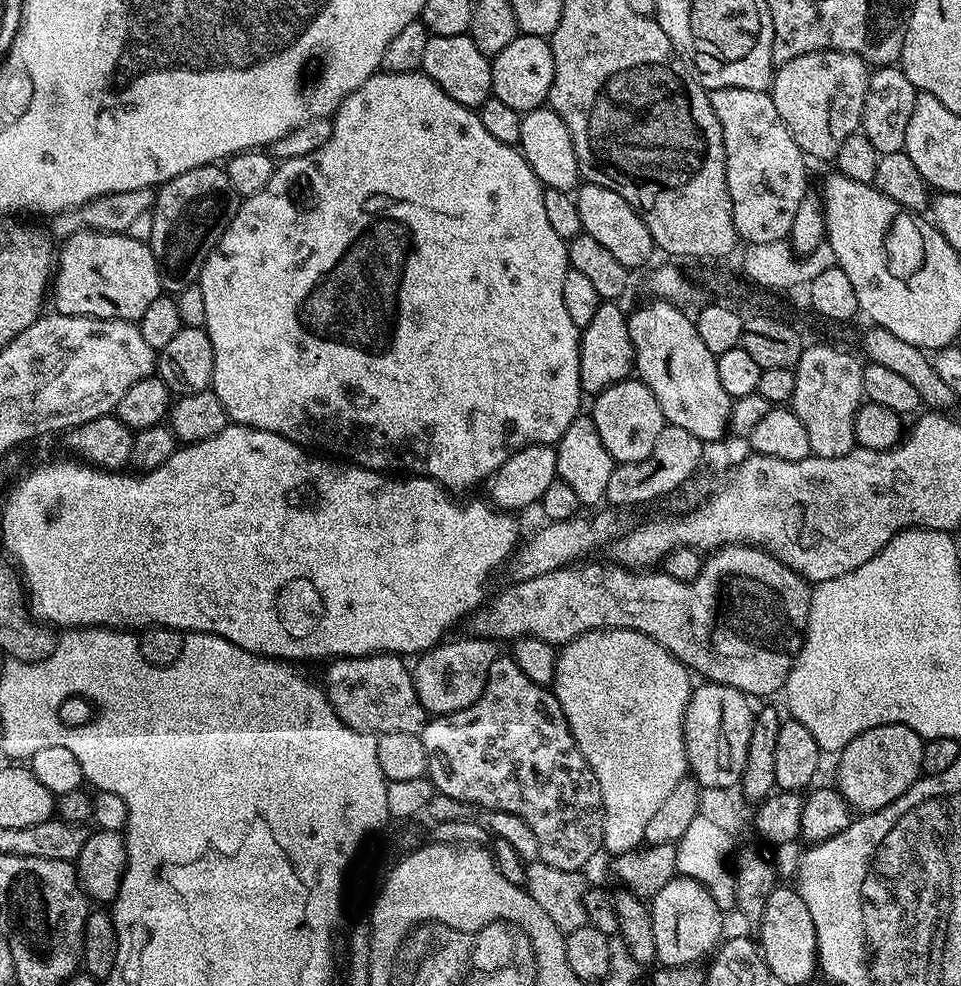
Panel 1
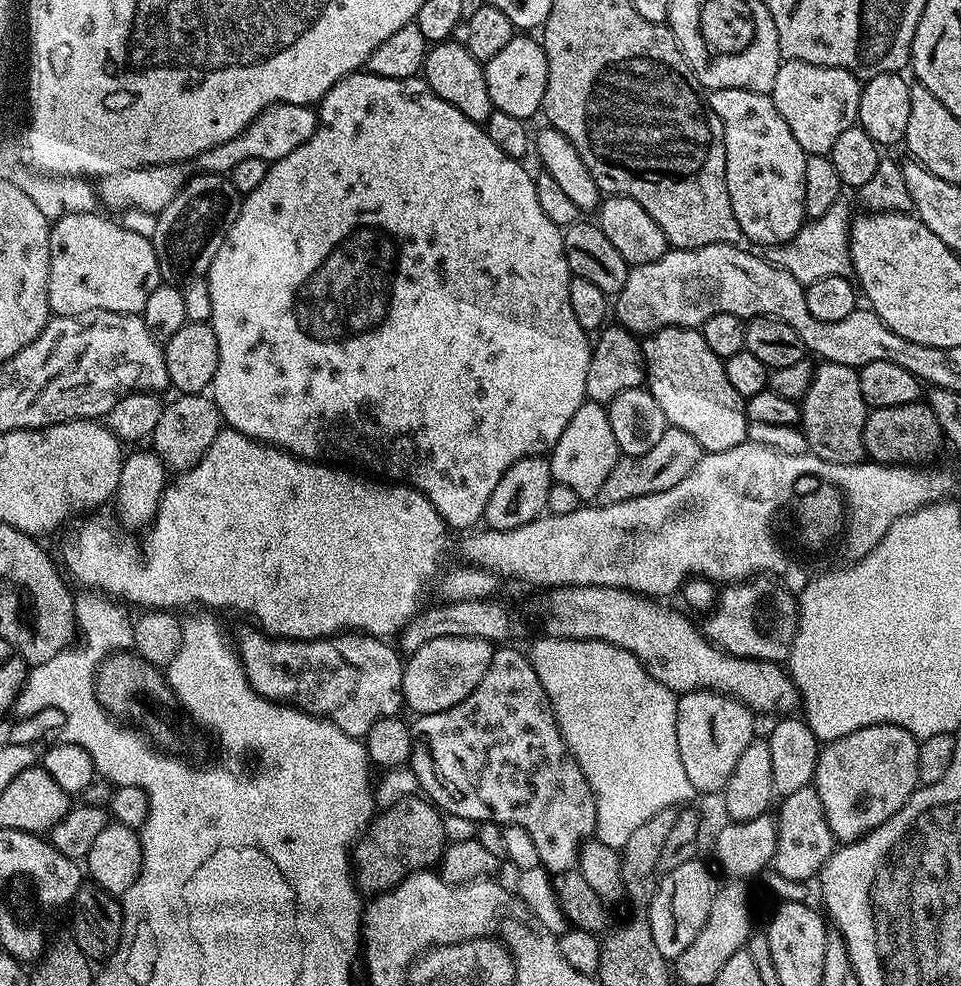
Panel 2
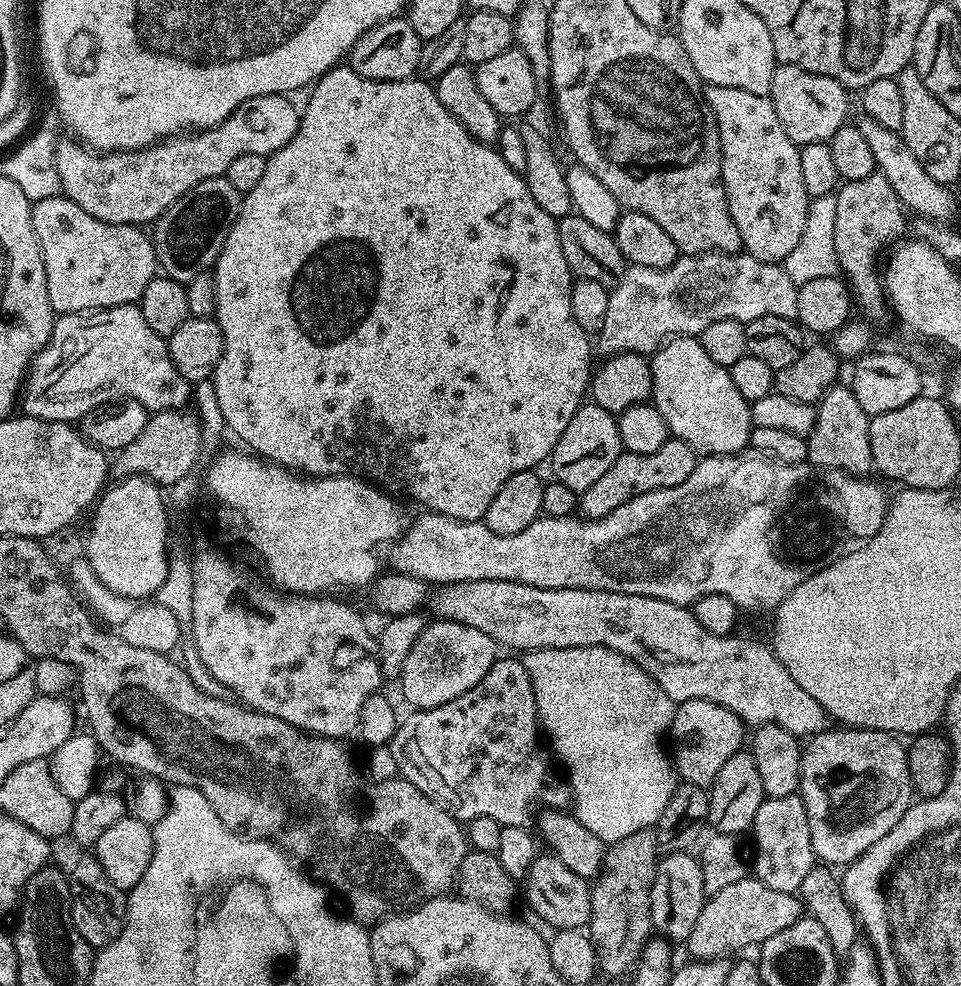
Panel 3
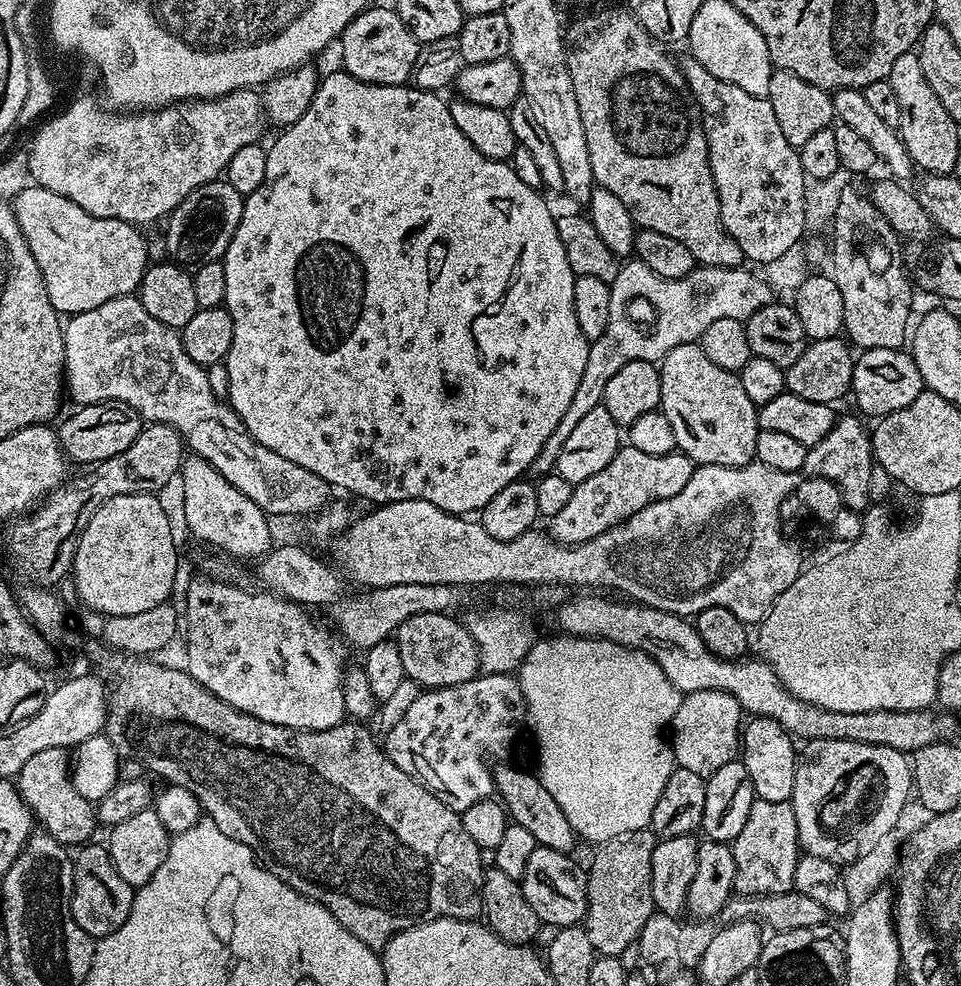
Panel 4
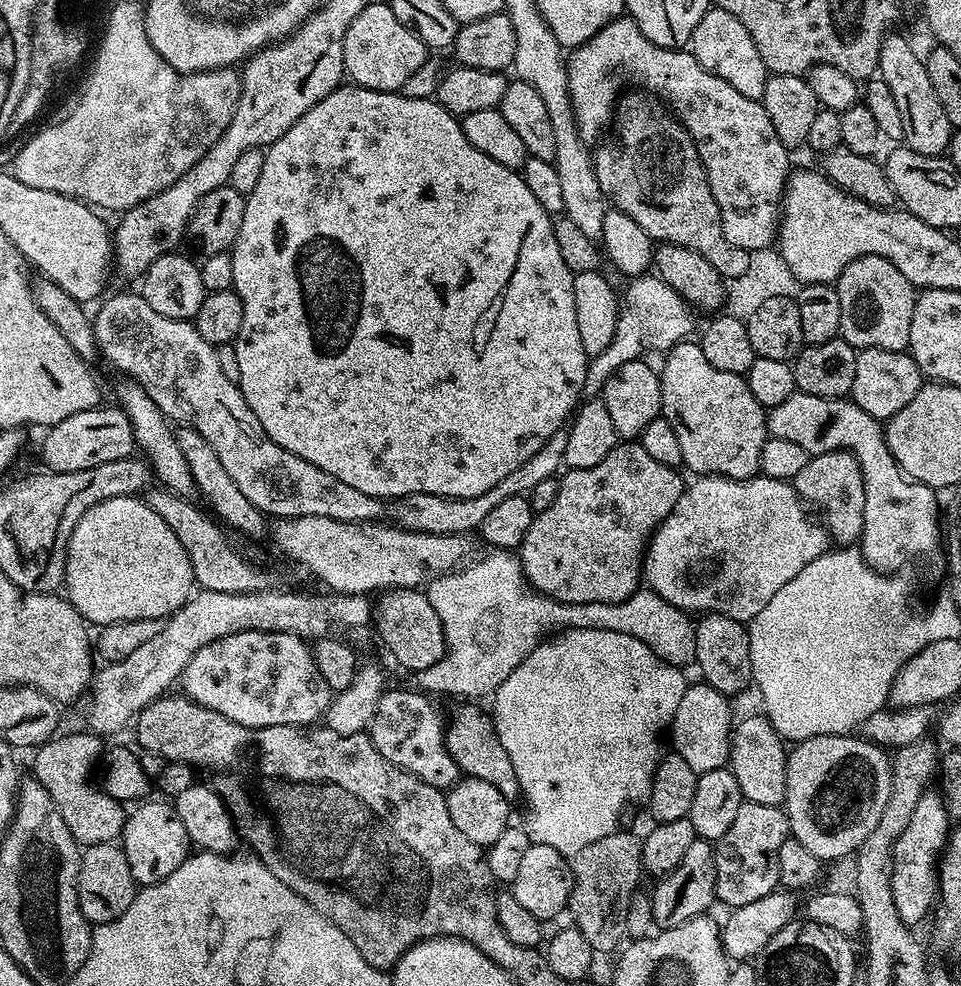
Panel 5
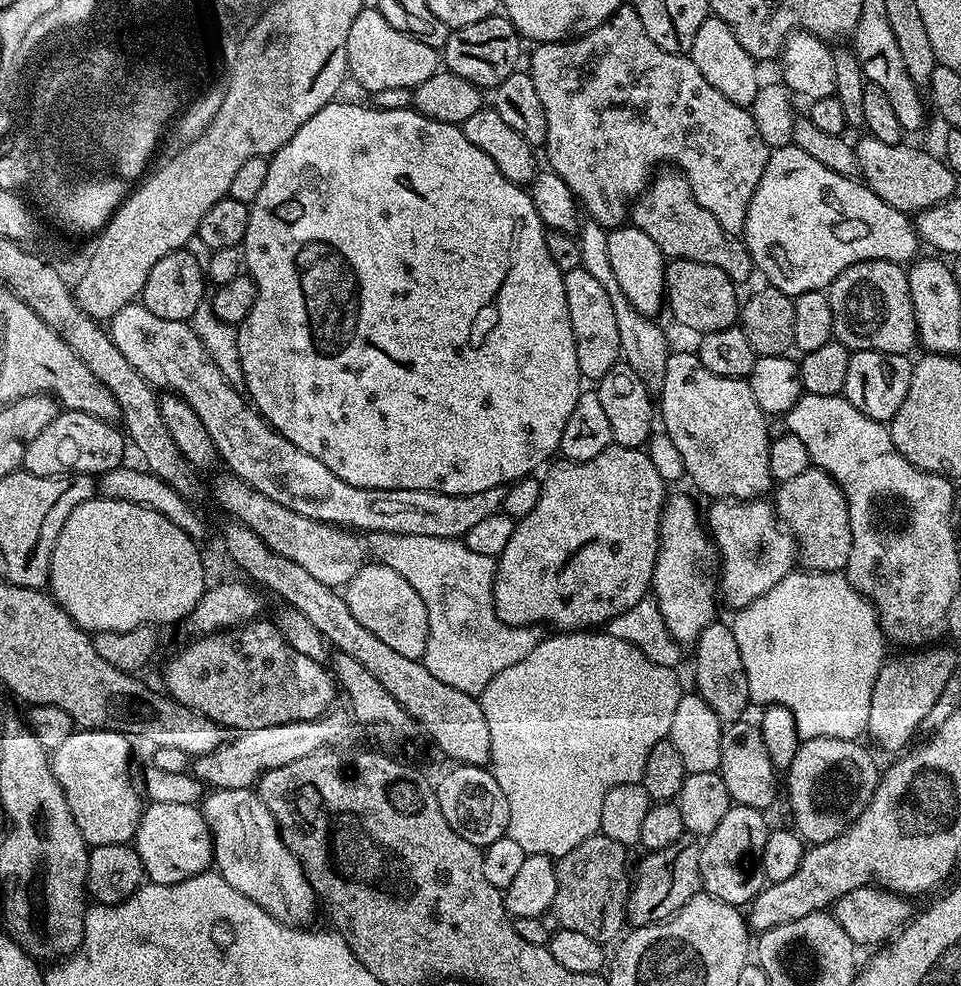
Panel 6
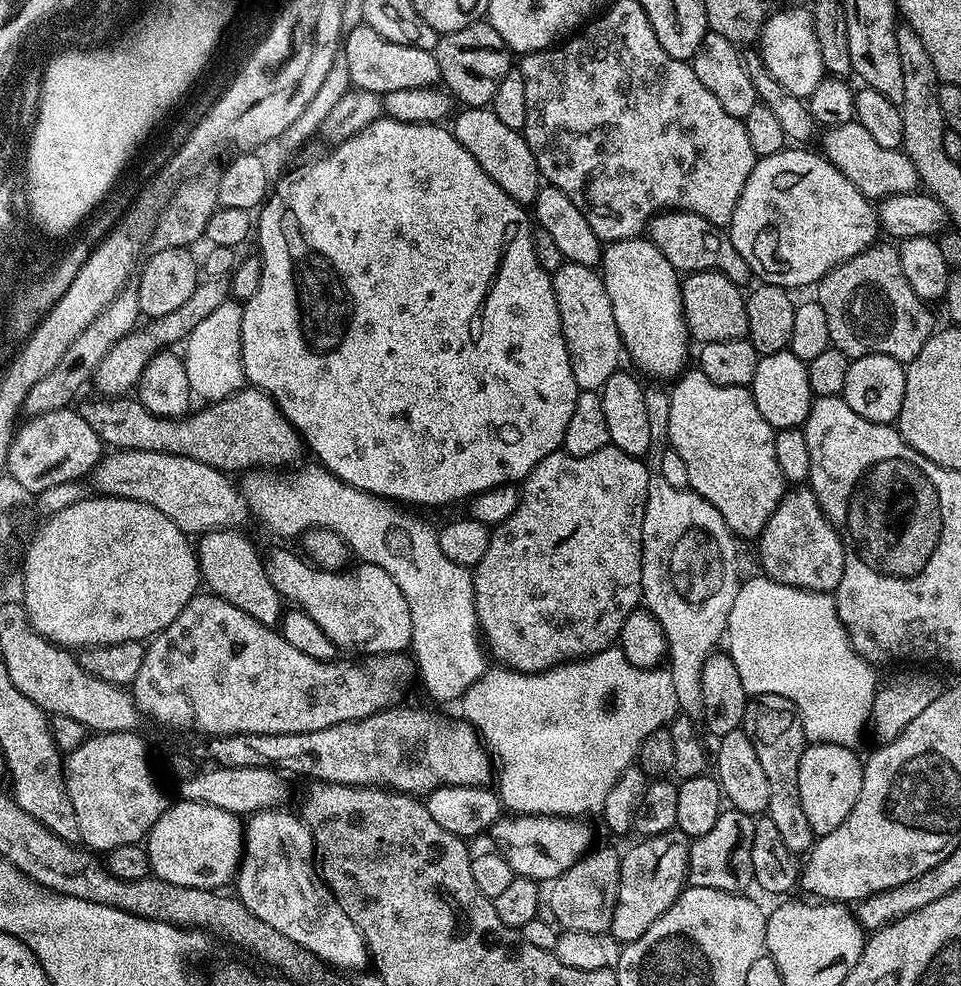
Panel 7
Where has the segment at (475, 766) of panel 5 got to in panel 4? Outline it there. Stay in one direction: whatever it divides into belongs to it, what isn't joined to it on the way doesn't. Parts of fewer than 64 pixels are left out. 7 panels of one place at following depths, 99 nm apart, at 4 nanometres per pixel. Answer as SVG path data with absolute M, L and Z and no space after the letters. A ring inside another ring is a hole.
M500 762L493 767L492 780L496 783L495 795L504 805L511 823L523 826L529 834L534 834L537 845L550 850L571 853L572 847L578 844L576 832L566 822L566 814L558 807L558 802L550 798L550 792L542 786L539 775L523 772L512 764Z

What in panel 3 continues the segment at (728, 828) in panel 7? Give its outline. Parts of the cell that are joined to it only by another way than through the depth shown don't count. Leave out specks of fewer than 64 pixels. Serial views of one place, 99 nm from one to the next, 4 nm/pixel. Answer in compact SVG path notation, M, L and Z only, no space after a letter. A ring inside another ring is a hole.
M798 794L765 798L754 814L750 829L752 844L756 847L756 857L751 857L750 868L757 880L761 880L770 890L799 893L802 881L818 861L810 838L810 818L806 818L806 806Z

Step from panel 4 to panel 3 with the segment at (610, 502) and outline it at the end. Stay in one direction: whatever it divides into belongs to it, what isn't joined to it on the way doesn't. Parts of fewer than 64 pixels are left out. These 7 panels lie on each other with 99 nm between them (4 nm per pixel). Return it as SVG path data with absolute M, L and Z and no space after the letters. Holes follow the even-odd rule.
M669 438L659 450L654 450L654 454L634 454L633 452L621 451L620 457L590 486L590 490L579 493L578 512L583 519L600 520L610 510L618 510L622 502L630 502L630 498L650 494L654 490L662 490L670 486L678 486L690 478L698 459L698 453L686 442Z

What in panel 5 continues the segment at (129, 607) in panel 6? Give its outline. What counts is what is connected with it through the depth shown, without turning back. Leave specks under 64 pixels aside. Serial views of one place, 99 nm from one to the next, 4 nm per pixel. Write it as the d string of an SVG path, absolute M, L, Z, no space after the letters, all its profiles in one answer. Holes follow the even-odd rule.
M119 496L98 502L98 506L90 506L90 510L82 514L78 526L74 526L74 534L68 543L62 588L66 598L89 625L103 626L138 618L164 620L190 599L195 584L190 558L174 530L143 499Z

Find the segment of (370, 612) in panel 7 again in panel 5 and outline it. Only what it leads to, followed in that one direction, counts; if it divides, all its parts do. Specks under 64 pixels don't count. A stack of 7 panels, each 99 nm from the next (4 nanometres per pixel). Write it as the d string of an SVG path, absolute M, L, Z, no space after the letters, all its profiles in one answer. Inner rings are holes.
M393 588L374 604L374 628L380 631L388 652L404 668L413 674L424 672L444 657L444 631L434 606L430 606L427 595L415 588Z

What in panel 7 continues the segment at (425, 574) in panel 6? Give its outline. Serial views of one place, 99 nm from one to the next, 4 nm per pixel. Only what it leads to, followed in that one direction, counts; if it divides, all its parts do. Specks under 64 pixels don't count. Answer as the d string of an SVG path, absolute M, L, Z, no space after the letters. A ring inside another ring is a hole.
M316 466L313 472L302 473L300 480L293 482L292 492L296 496L271 496L264 480L250 481L246 492L249 513L253 517L257 516L266 527L281 528L284 532L297 534L314 527L329 528L346 541L349 553L357 561L378 566L386 570L390 578L394 578L398 590L402 590L402 598L406 598L406 606L410 606L410 652L418 669L418 680L428 687L428 692L434 699L459 701L466 689L474 686L474 682L478 682L478 678L482 678L482 674L488 671L490 660L482 643L480 625L476 621L476 607L473 604L472 572L458 562L450 562L450 558L442 554L442 546L438 546L436 541L435 527L431 528L418 517L403 512L400 509L403 507L397 506L393 501L382 496L372 496L369 492L342 482L323 466Z

